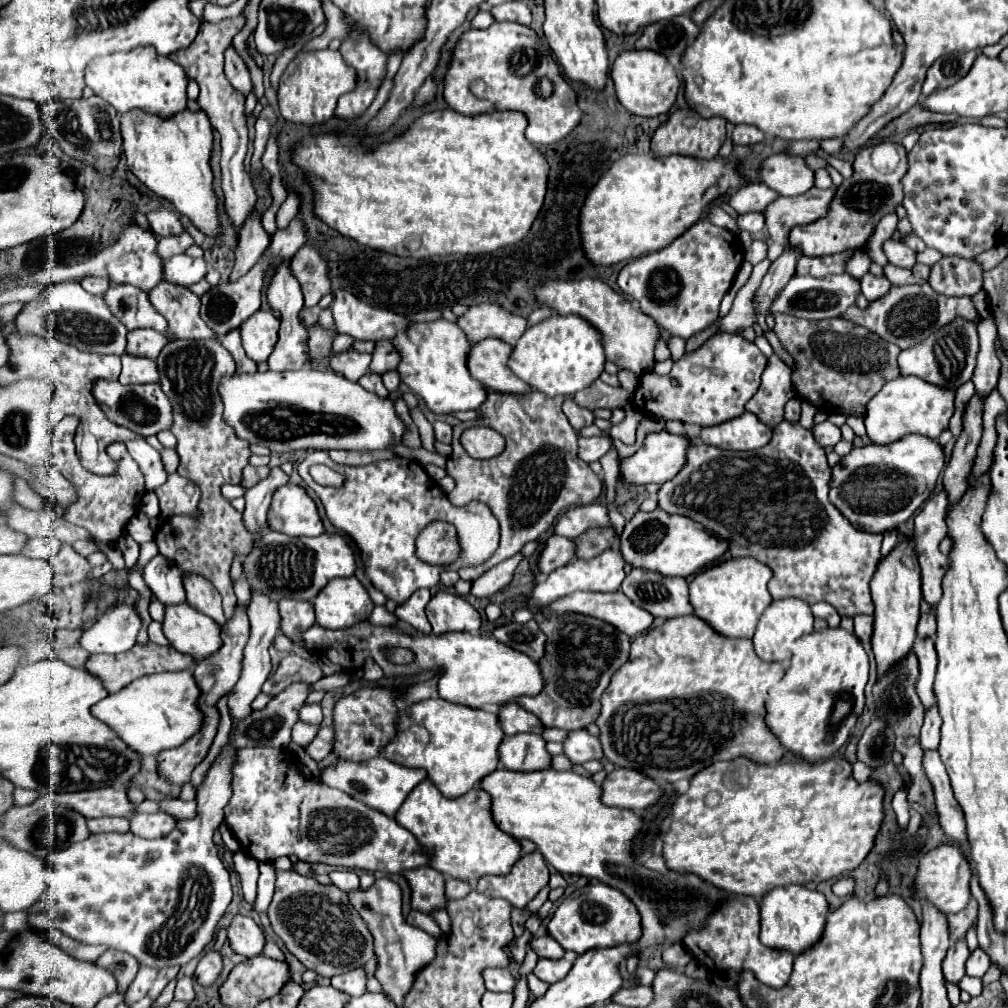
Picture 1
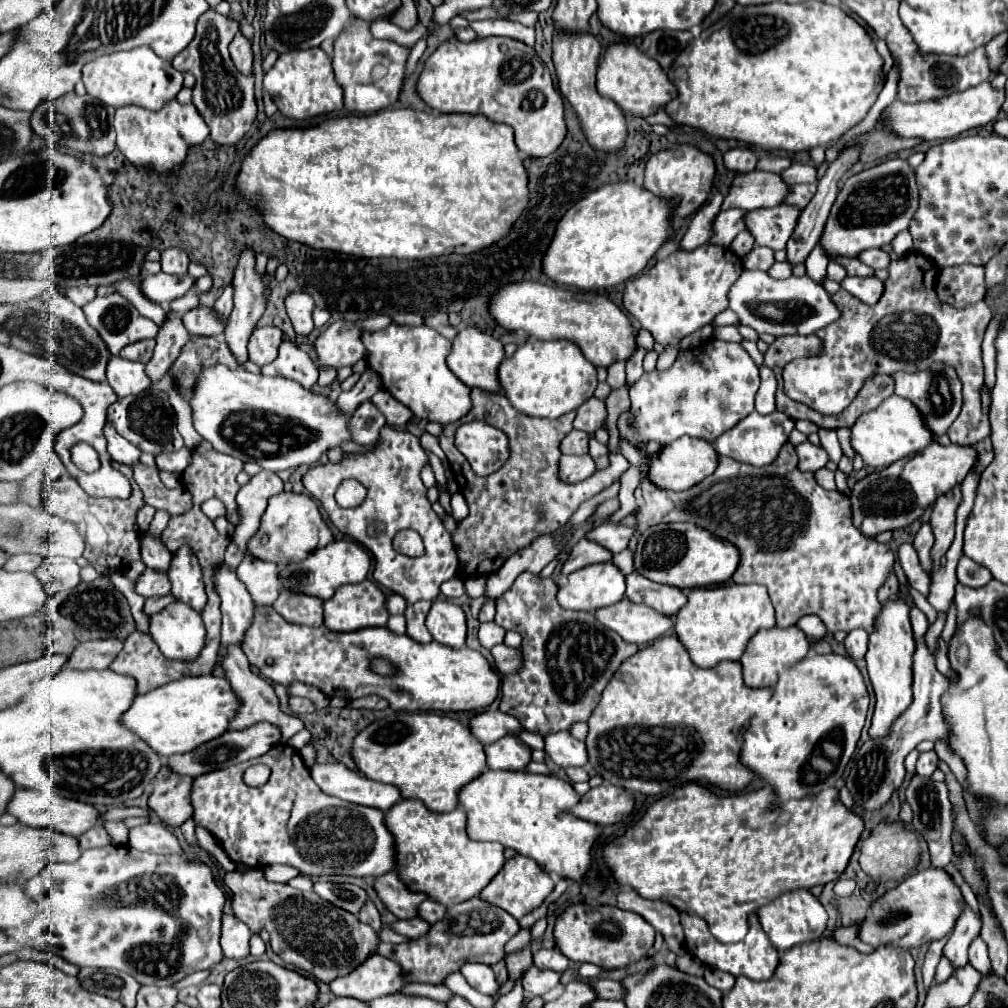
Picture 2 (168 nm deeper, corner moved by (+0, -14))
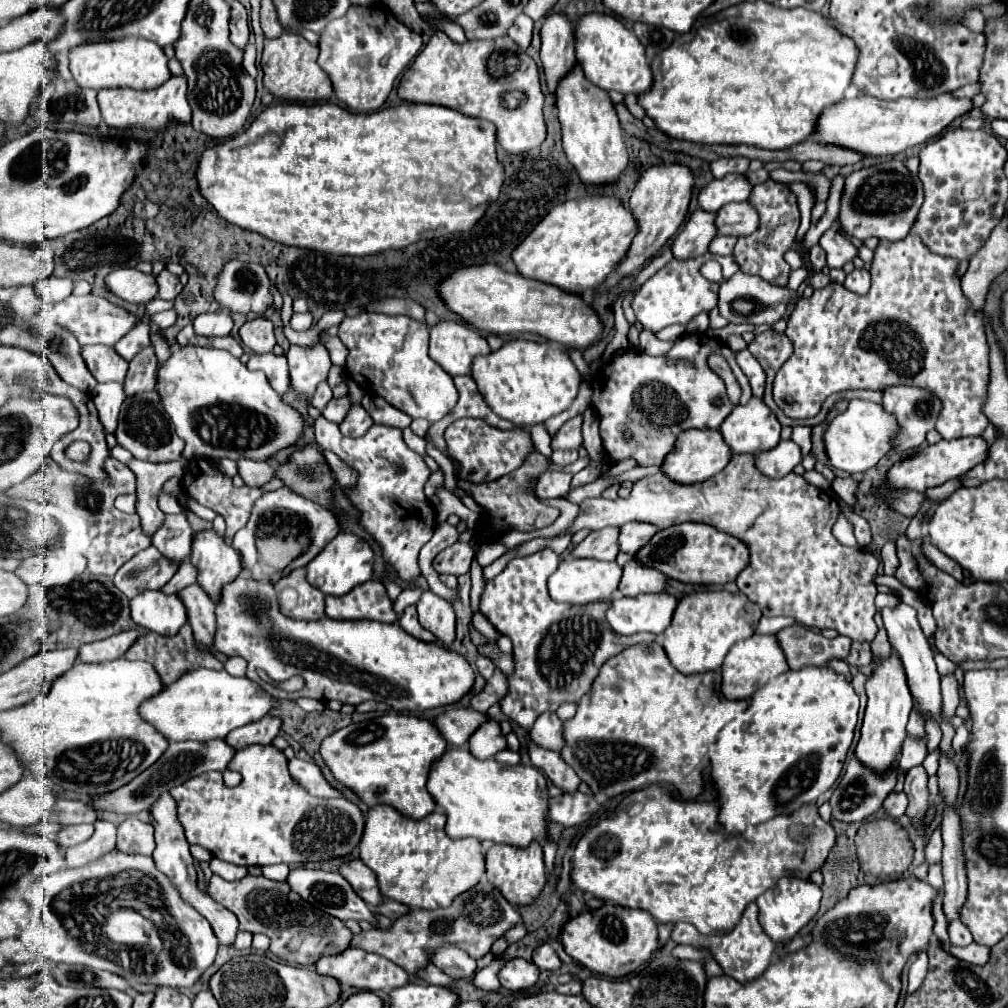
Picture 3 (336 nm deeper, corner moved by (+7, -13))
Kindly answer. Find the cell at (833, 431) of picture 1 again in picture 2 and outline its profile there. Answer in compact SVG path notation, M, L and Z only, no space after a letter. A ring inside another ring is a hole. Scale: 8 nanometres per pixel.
M808 440L798 444L796 448L796 454L798 454L798 466L800 470L808 470L808 472L816 472L820 468L824 468L824 464L828 462L828 454L824 448L818 448L814 444L810 444Z

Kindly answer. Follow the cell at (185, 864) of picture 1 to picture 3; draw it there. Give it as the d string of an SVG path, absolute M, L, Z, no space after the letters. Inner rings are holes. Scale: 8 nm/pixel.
M113 849L83 867L61 869L39 877L23 893L23 899L31 905L31 909L27 929L19 935L19 939L37 957L45 957L53 963L87 965L111 971L129 983L191 987L203 971L213 965L217 955L219 943L209 921L181 897L173 881L155 867L153 857Z

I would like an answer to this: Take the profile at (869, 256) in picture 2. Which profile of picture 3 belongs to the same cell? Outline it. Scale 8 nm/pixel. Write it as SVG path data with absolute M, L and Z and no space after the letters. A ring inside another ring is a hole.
M835 229L825 231L825 235L819 239L819 245L827 253L829 269L841 269L845 263L851 263L859 255L857 247Z

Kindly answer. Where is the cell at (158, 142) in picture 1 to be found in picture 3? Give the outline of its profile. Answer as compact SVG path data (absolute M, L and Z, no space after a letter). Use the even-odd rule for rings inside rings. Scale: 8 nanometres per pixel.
M173 75L169 81L165 81L165 85L151 89L149 93L133 93L133 89L101 91L97 95L97 101L101 107L103 121L113 129L137 127L137 129L159 131L159 129L167 129L171 119L177 125L191 123L191 107L187 103L187 81L185 81L185 77Z

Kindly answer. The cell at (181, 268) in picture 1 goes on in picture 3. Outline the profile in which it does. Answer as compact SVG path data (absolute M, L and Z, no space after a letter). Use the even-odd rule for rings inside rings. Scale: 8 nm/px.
M135 267L117 269L109 273L107 287L129 303L149 303L159 295L159 285L153 275L147 275Z

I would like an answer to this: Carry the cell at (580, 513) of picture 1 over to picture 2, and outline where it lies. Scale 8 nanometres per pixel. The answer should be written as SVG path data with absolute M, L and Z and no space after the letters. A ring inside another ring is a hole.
M602 522L598 526L592 528L592 532L588 532L588 540L594 540L598 544L602 544L604 548L608 548L610 552L622 552L628 548L630 538L636 534L638 526L630 528L624 524L610 524L610 522Z

